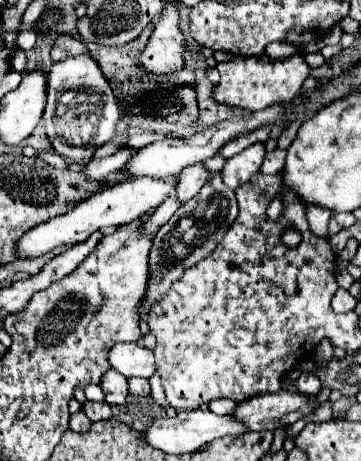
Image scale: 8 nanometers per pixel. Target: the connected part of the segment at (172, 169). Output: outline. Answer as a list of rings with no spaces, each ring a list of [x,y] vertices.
[[[271,106],[269,110],[261,110],[261,112],[255,112],[255,114],[247,114],[245,118],[231,118],[227,122],[221,122],[193,138],[187,138],[187,140],[165,140],[165,142],[155,142],[155,144],[149,144],[145,148],[139,150],[139,154],[125,166],[131,176],[129,178],[135,178],[135,176],[169,176],[169,174],[179,174],[183,168],[191,166],[191,164],[197,164],[205,158],[213,158],[217,154],[217,150],[231,138],[235,138],[237,134],[241,132],[247,132],[247,130],[255,130],[255,128],[261,128],[269,122],[277,122],[281,118],[281,114],[287,114],[287,110],[283,106]]]

